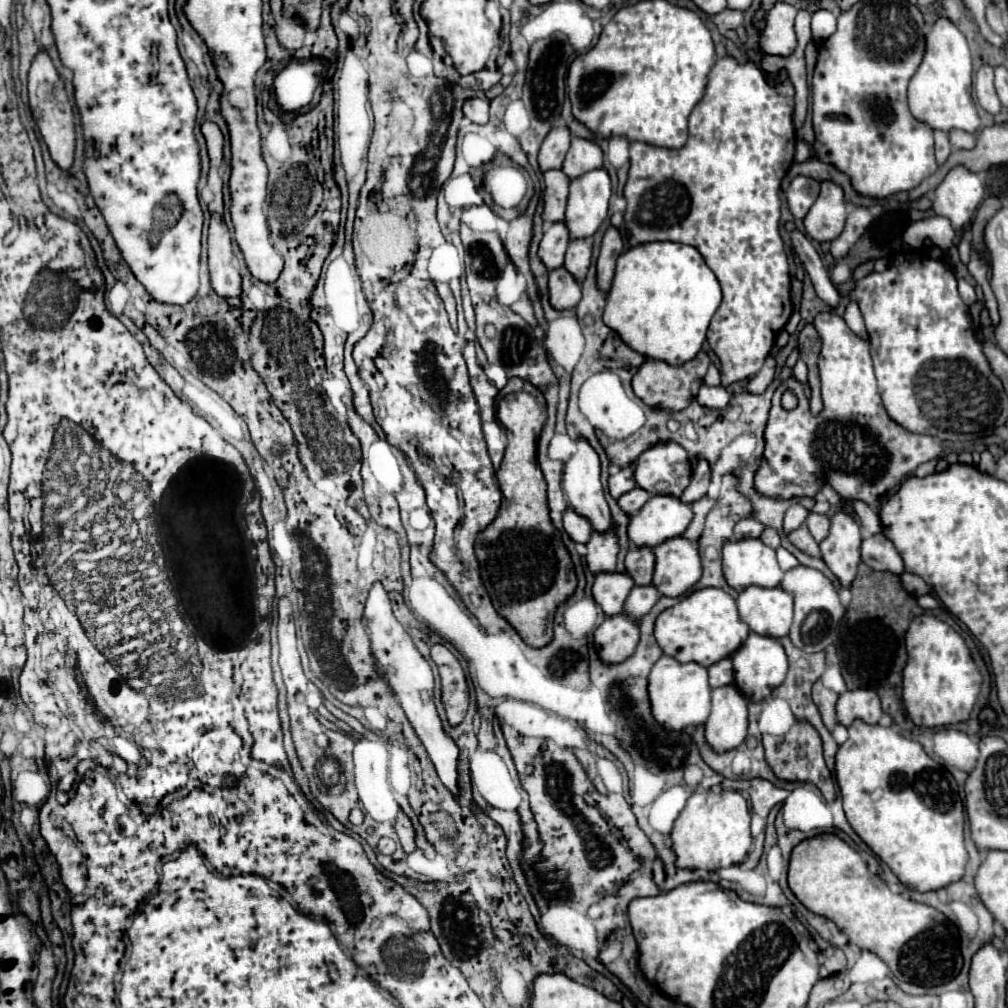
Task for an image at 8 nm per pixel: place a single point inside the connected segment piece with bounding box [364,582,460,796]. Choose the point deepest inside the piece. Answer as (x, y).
(412, 681)

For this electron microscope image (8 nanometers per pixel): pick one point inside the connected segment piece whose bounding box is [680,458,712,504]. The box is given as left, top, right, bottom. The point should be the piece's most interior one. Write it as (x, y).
(698, 485)

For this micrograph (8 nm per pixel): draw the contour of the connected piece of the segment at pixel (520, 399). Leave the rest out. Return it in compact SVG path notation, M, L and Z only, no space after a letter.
M512 378L498 394L498 420L508 434L506 454L498 470L504 500L496 520L478 536L476 556L496 612L514 626L526 644L542 648L550 642L542 640L542 636L556 608L572 596L572 590L566 588L568 576L576 576L562 536L550 522L546 502L548 486L536 460L538 434L546 422L546 400L542 392L526 380Z

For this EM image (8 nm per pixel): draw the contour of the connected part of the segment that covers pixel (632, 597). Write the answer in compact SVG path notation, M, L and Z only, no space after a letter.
M652 584L650 586L634 586L624 602L624 610L626 610L628 618L638 620L650 612L650 608L656 604L658 598L660 598L660 592L656 590L656 586L652 586Z

